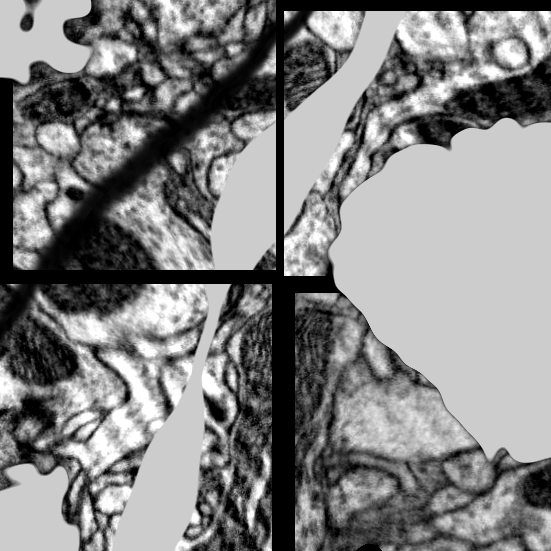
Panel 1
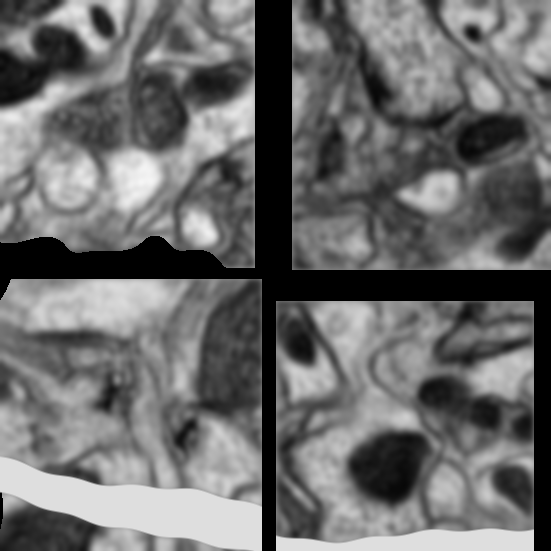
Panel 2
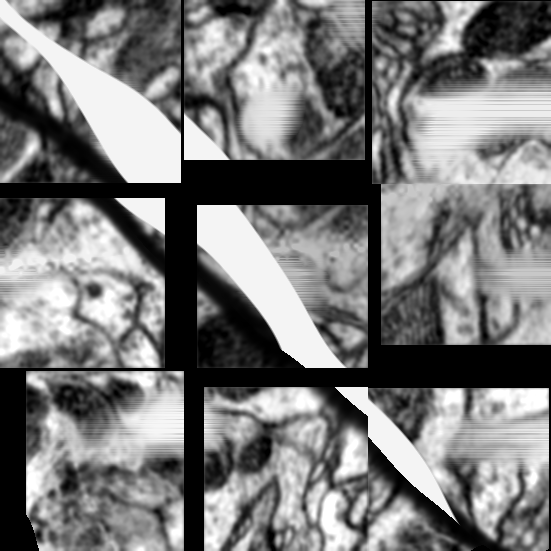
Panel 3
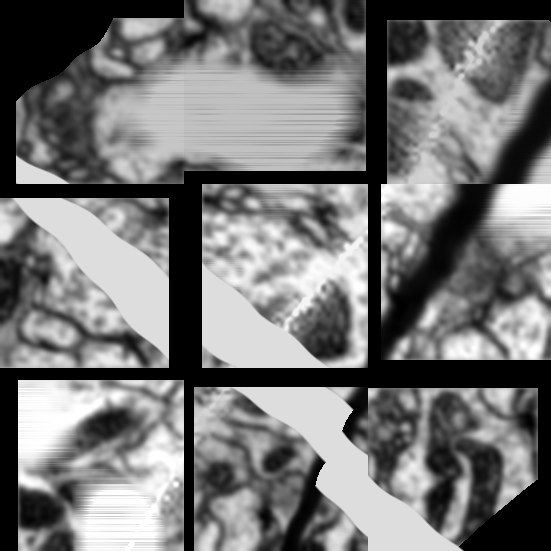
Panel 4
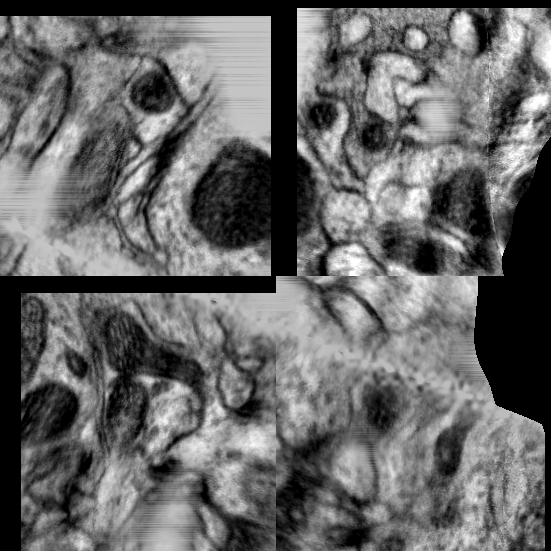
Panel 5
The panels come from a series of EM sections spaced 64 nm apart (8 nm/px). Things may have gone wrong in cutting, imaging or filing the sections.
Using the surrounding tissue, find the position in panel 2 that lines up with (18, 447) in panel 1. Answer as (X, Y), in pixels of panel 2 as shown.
(480, 319)

